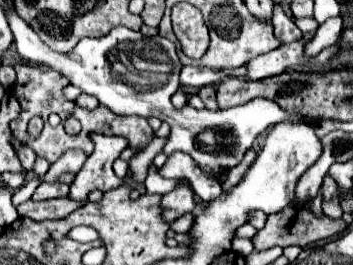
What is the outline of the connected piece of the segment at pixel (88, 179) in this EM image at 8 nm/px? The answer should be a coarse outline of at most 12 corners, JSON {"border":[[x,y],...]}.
{"border":[[94,134],[96,148],[70,184],[70,200],[122,184],[112,164],[126,148],[118,136]]}

